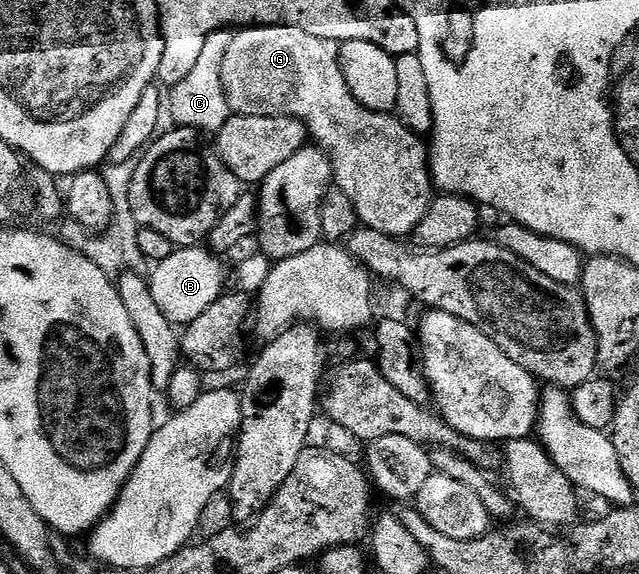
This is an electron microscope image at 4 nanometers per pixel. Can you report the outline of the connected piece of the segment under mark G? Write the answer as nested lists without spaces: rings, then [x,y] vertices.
[[[282,24],[244,27],[232,35],[229,50],[223,54],[221,86],[234,115],[295,119],[303,123],[308,137],[330,156],[335,171],[334,187],[349,194],[362,227],[396,238],[418,233],[421,222],[431,213],[433,201],[428,145],[424,141],[422,144],[420,133],[406,128],[398,115],[374,112],[353,98],[345,74],[341,74],[336,49],[330,43],[312,40],[296,28],[284,28]]]

